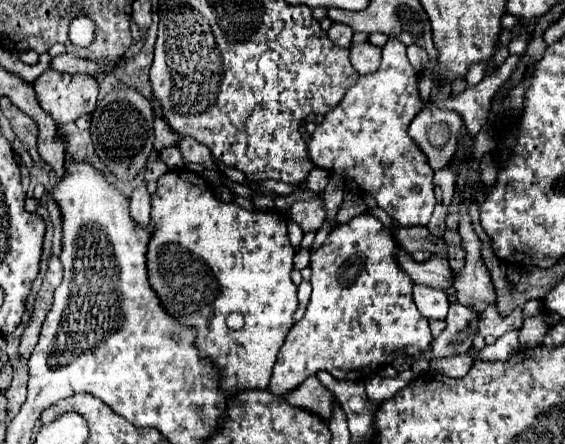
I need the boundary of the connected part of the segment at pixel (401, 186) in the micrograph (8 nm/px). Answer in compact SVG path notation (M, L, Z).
M388 38L388 42L382 46L380 68L374 74L360 76L358 82L340 100L340 104L324 116L324 122L316 126L310 140L306 142L306 150L314 166L328 170L332 176L340 176L346 182L354 180L360 192L372 194L376 204L386 210L390 218L404 226L426 226L436 206L434 171L428 166L426 156L420 152L420 148L416 148L416 144L412 144L406 132L414 116L424 108L424 100L418 92L418 76L420 72L414 70L406 58L406 46L396 38Z

